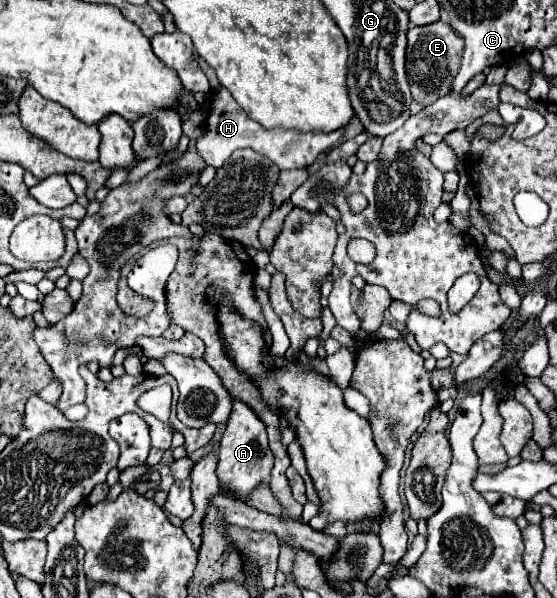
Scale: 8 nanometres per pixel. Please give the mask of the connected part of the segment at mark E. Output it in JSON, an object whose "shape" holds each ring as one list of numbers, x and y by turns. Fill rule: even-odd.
{"shape":[[437,21,423,27,411,27,407,31,407,77,411,85,411,95,421,105,431,105,435,99,449,93,451,79,459,69,463,53,463,39,447,27,447,23]]}

